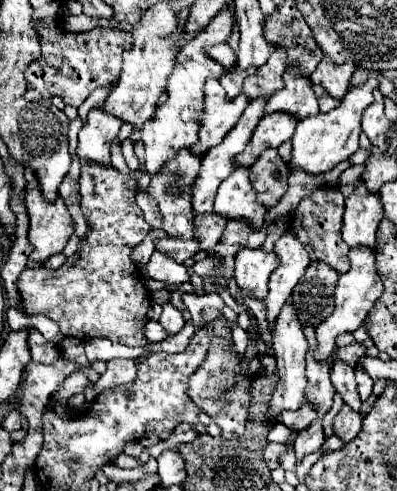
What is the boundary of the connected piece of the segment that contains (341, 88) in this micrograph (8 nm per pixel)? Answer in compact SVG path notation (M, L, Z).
M324 55L324 59L318 63L318 67L310 75L310 79L312 79L312 83L322 85L332 97L342 99L348 91L348 81L352 77L352 71L354 71L352 61L336 65L328 55Z

